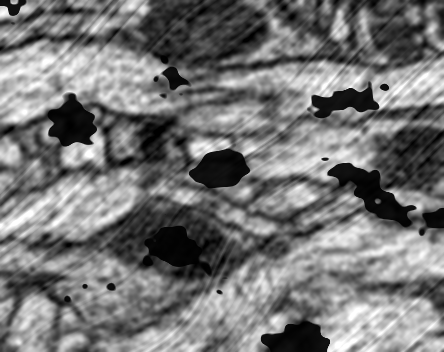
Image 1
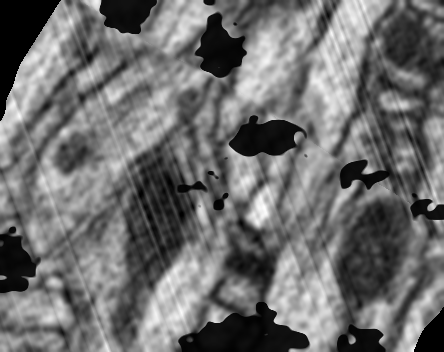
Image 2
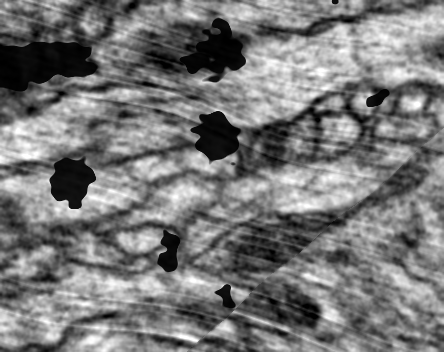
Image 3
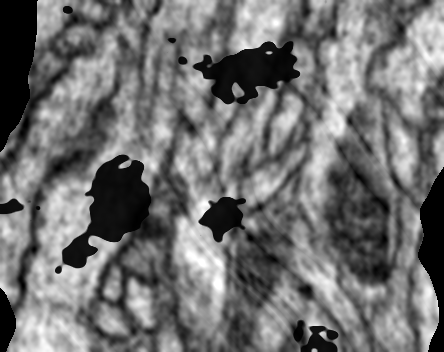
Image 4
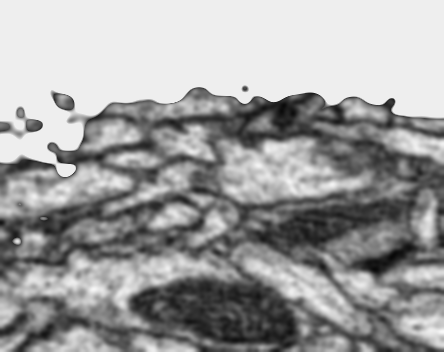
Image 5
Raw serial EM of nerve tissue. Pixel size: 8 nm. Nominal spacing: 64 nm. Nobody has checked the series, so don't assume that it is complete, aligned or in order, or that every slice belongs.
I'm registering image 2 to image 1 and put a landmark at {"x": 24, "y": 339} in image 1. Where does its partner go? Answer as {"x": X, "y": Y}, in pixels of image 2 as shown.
{"x": 15, "y": 308}

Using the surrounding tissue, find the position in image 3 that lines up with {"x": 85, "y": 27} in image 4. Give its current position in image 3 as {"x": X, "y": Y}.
{"x": 85, "y": 20}

